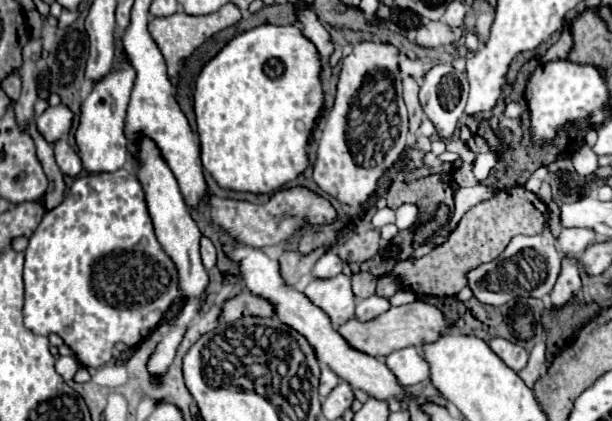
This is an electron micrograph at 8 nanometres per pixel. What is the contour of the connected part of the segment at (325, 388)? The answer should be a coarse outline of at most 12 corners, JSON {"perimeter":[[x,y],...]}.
{"perimeter":[[322,367],[320,397],[338,385],[340,377]]}

